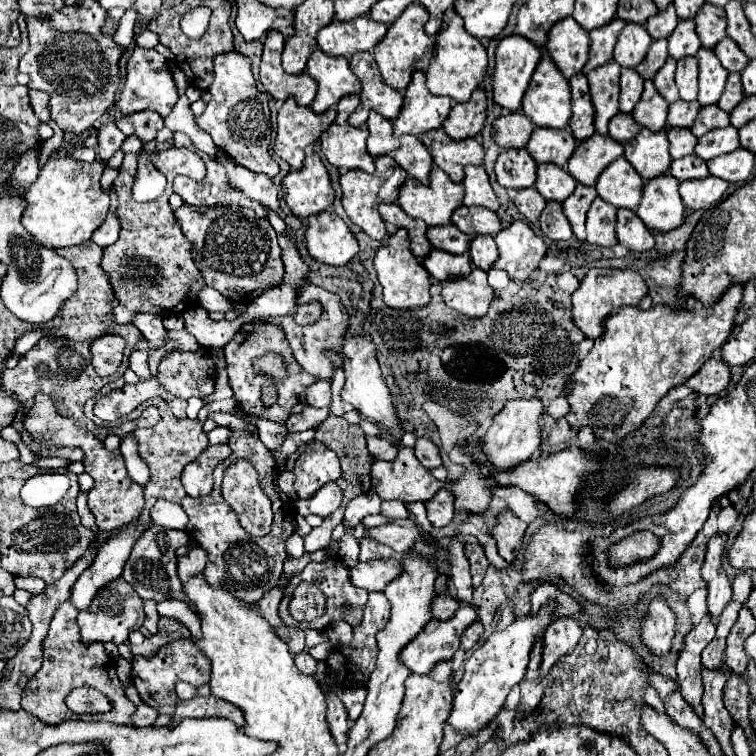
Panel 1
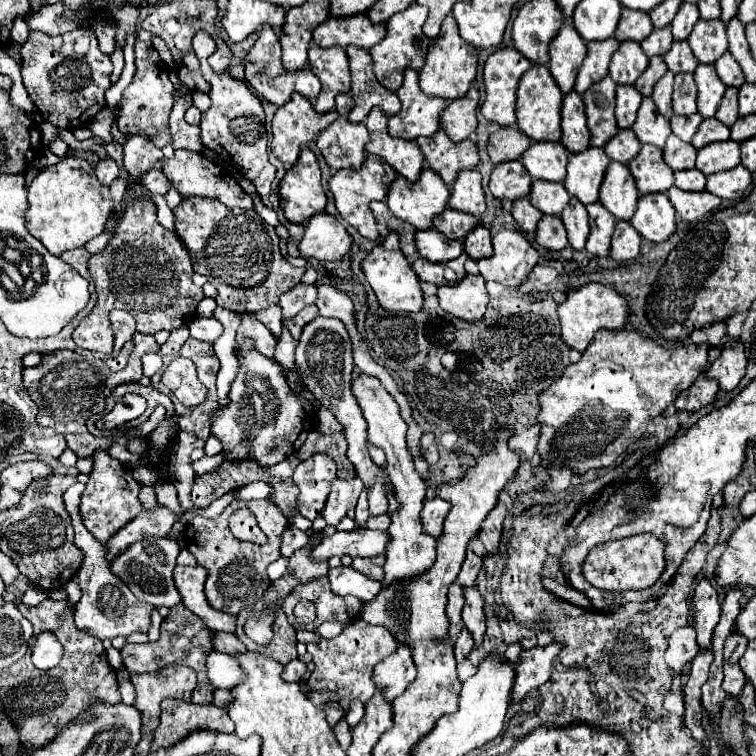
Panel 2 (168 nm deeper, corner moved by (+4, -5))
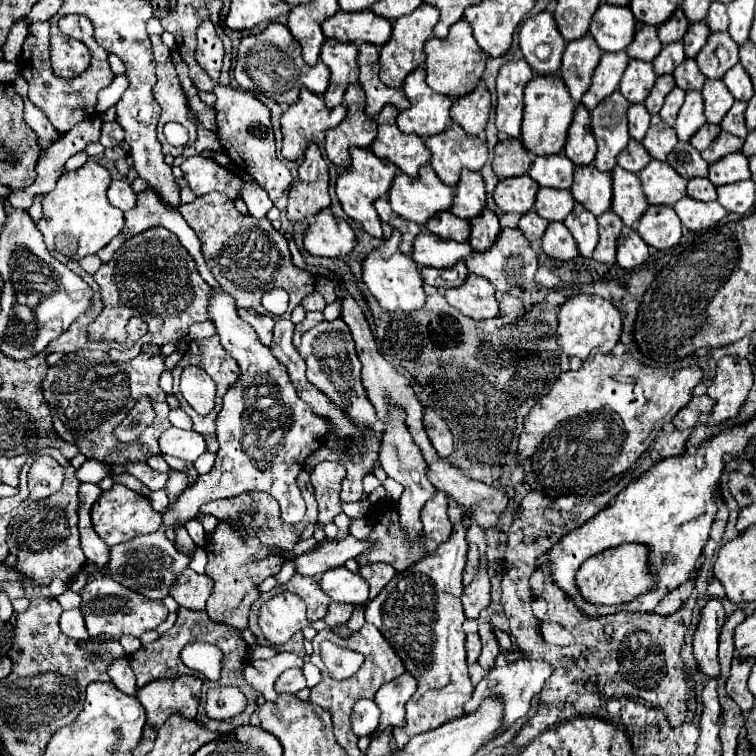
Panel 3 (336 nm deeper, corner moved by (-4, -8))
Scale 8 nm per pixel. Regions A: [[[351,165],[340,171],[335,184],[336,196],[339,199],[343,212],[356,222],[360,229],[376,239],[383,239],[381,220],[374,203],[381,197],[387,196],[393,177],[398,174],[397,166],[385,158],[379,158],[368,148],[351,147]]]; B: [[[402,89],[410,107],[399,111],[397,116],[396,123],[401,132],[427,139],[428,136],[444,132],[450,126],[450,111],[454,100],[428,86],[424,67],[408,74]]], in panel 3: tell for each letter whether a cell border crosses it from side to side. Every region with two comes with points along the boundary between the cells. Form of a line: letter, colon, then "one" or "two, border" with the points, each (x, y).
A: one
B: one

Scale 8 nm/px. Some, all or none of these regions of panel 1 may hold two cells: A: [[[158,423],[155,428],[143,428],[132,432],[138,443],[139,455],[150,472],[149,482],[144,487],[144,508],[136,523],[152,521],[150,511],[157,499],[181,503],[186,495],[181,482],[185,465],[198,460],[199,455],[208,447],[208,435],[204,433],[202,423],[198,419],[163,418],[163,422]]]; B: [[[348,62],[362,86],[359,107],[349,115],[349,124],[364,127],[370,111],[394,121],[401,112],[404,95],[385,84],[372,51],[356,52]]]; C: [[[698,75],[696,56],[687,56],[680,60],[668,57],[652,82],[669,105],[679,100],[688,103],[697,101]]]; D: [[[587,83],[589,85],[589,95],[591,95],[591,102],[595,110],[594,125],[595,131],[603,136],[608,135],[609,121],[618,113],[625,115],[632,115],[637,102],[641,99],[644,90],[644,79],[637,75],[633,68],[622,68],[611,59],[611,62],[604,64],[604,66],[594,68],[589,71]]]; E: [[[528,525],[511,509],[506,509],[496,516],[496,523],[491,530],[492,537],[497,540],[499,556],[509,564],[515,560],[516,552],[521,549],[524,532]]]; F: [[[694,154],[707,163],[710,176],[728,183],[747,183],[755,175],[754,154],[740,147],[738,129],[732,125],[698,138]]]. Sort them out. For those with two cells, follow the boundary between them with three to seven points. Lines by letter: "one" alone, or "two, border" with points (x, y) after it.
A: one
B: one
C: two, border (676, 60), (673, 76), (680, 99)
D: two, border (622, 69), (619, 75), (619, 95), (617, 101), (620, 112)
E: one
F: two, border (739, 147), (727, 154), (711, 158), (707, 163)

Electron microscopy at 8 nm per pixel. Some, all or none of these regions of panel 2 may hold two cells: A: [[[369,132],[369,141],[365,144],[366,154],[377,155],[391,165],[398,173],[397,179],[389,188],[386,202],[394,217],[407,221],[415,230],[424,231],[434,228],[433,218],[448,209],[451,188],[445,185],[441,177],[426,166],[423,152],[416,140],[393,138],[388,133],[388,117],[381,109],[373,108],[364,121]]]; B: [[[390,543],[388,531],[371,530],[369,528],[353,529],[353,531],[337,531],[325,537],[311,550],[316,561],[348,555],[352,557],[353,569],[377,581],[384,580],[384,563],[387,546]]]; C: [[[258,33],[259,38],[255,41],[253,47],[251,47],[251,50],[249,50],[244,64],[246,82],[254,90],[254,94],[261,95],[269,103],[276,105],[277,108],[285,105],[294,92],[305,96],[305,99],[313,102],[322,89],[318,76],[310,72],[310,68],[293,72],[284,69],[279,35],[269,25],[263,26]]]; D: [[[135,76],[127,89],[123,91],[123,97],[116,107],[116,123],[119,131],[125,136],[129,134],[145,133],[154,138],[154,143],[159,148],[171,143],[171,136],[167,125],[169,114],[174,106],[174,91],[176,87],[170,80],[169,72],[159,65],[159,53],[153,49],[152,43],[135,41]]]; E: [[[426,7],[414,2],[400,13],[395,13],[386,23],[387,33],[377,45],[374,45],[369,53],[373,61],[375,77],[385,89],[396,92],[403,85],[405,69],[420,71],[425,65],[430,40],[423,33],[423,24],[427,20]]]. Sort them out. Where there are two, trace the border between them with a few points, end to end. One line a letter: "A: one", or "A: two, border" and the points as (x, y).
A: two, border (425, 165), (418, 178), (413, 182), (401, 175), (398, 176)
B: two, border (383, 555), (367, 557), (352, 557)
C: one
D: one
E: one

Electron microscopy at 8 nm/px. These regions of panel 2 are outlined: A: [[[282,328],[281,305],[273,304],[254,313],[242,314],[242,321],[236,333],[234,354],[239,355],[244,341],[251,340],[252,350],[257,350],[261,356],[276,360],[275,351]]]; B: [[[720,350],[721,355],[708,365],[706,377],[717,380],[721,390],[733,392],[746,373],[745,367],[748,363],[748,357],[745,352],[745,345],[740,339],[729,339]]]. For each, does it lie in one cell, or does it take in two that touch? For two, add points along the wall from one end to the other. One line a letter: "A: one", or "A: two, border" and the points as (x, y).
A: two, border (250, 313), (263, 324), (277, 338)
B: one

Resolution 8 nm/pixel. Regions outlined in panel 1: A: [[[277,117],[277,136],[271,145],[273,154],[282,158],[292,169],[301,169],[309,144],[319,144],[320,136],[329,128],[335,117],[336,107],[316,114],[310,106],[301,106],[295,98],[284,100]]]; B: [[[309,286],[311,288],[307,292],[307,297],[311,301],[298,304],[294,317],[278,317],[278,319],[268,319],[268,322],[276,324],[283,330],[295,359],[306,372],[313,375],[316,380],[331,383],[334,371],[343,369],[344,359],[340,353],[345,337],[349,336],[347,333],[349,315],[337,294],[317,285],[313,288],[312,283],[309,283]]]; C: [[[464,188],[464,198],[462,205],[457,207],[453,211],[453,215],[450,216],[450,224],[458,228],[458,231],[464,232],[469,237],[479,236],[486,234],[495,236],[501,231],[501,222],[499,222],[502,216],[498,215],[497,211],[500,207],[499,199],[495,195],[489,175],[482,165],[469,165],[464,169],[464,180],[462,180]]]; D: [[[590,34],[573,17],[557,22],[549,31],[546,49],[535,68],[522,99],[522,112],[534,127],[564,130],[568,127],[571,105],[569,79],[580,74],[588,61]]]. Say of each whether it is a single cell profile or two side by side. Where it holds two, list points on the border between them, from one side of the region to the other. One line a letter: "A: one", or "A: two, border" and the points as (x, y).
A: one
B: two, border (311, 300), (317, 300), (321, 304), (320, 315), (306, 324), (297, 323), (294, 317)
C: two, border (462, 205), (481, 205), (496, 212)
D: two, border (545, 53), (556, 65), (557, 69), (568, 79)

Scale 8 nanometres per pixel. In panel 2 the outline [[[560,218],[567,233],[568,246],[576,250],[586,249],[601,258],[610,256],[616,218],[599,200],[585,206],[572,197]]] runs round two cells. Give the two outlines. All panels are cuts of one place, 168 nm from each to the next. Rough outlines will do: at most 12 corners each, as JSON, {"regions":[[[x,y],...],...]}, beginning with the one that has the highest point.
{"regions":[[[572,197],[560,218],[568,246],[586,249],[590,225],[585,204]],[[599,200],[588,203],[586,250],[610,256],[616,218]]]}

